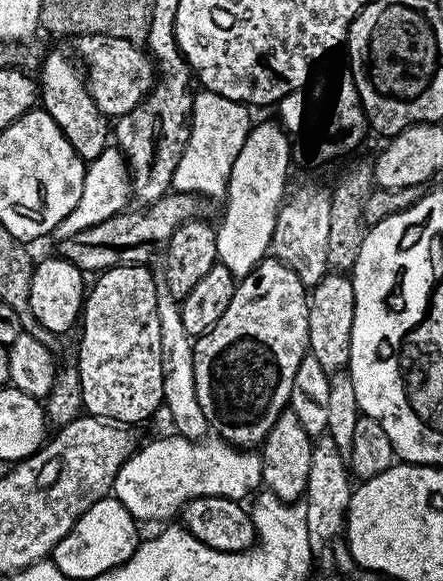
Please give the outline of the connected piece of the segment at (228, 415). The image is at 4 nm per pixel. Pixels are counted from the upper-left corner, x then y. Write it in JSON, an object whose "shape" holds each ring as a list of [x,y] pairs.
{"shape":[[[269,255],[252,273],[237,281],[237,289],[219,323],[193,341],[195,395],[203,415],[215,433],[217,429],[216,436],[220,440],[228,441],[238,449],[252,450],[264,442],[279,415],[286,412],[295,373],[309,347],[308,314],[307,286],[291,267]]]}

